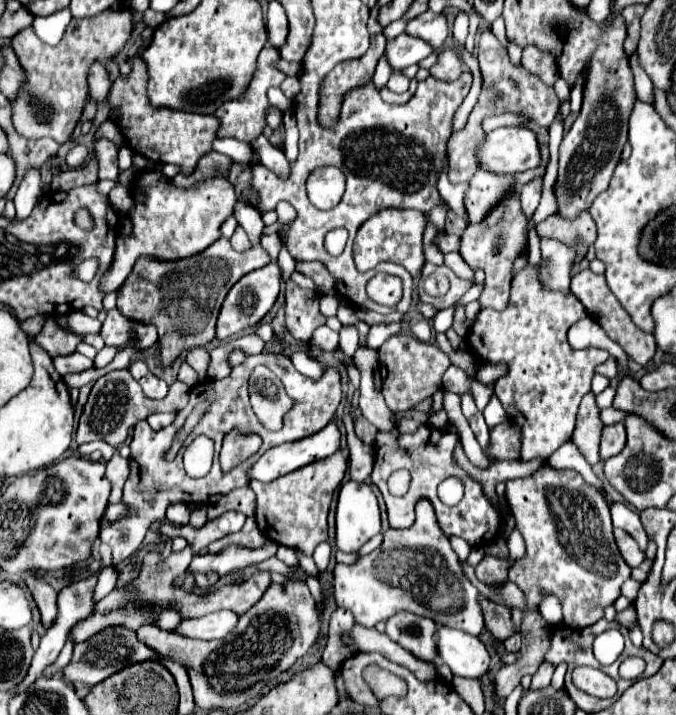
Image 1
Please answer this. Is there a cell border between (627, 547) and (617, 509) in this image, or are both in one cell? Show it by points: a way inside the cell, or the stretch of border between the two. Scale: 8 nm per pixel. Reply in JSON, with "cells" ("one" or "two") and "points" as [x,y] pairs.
{"cells":"two","points":[[613,528],[624,530],[635,542],[637,542],[638,549],[641,549],[645,553]]}

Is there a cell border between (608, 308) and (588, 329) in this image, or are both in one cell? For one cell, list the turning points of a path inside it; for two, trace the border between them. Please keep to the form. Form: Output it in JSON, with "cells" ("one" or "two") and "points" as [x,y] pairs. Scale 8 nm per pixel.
{"cells":"two","points":[[589,316],[593,317],[595,322],[601,325],[601,328],[605,330],[611,340],[614,340],[623,348],[630,361]]}

